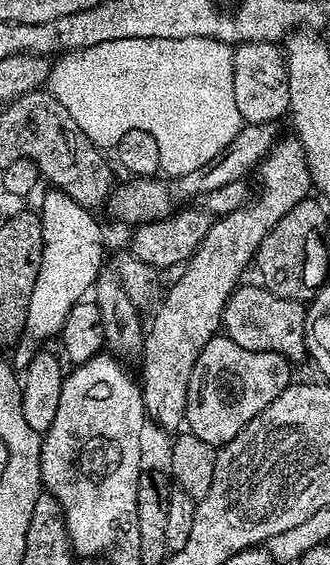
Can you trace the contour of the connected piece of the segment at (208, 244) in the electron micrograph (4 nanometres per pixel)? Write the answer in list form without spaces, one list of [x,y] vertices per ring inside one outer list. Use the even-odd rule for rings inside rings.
[[[292,136],[292,138],[284,138],[281,137],[279,141],[275,143],[271,150],[269,150],[268,155],[264,158],[263,161],[259,163],[258,171],[260,170],[260,186],[264,191],[261,192],[260,196],[252,196],[248,199],[248,202],[245,203],[244,206],[238,208],[237,211],[232,211],[229,214],[221,214],[217,217],[216,223],[212,228],[207,232],[205,239],[202,240],[200,244],[198,244],[196,250],[192,254],[192,257],[187,261],[186,265],[179,271],[180,279],[177,280],[176,283],[173,284],[172,287],[167,290],[163,295],[162,301],[159,303],[160,311],[156,314],[156,319],[152,322],[152,327],[149,325],[146,330],[146,339],[143,341],[142,347],[144,346],[144,378],[142,377],[142,389],[144,392],[144,408],[145,411],[149,415],[156,414],[156,418],[161,422],[162,425],[165,426],[166,429],[172,430],[171,432],[176,432],[181,429],[185,425],[186,415],[188,412],[188,400],[190,397],[190,391],[194,386],[194,378],[192,382],[192,373],[197,373],[198,363],[200,360],[200,353],[202,352],[202,348],[206,348],[206,344],[212,339],[217,337],[218,331],[222,326],[222,319],[224,316],[224,306],[228,302],[228,298],[231,297],[232,291],[237,288],[238,283],[241,281],[239,279],[244,274],[244,269],[247,266],[250,266],[250,263],[253,261],[254,255],[256,253],[256,249],[262,244],[262,240],[264,237],[270,232],[270,228],[274,224],[278,224],[278,220],[282,220],[282,216],[286,216],[286,212],[290,212],[290,208],[294,208],[294,204],[298,204],[302,201],[302,199],[309,197],[310,191],[313,189],[312,185],[312,172],[308,168],[308,161],[306,160],[306,156],[304,155],[304,145],[300,143],[299,137]]]

